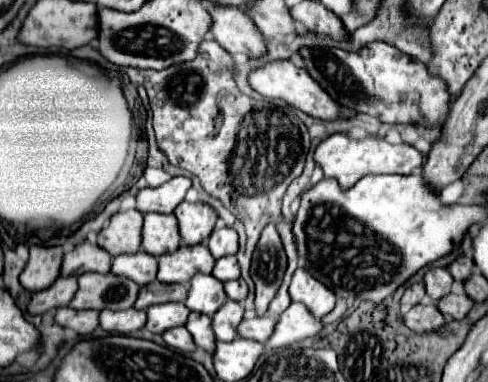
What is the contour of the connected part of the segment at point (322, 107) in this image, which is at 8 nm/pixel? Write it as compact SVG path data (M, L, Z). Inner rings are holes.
M291 61L267 63L265 67L261 67L261 69L257 69L249 75L249 83L259 95L269 97L269 99L283 99L285 103L289 103L291 107L297 107L299 111L303 111L309 117L315 117L315 119L321 119L321 121L335 121L339 117L341 119L347 117L341 111L341 105L325 89L321 89L319 83L305 69L295 67Z

